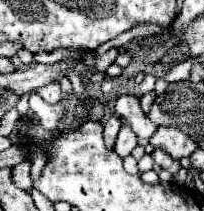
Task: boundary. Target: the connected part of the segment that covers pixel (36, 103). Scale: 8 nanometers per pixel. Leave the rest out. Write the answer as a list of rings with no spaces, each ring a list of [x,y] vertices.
[[[37,93],[30,94],[29,108],[37,115],[41,125],[47,131],[56,130],[59,122],[67,113],[65,105],[48,105]]]

